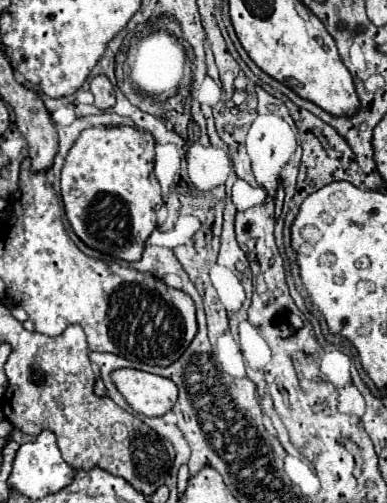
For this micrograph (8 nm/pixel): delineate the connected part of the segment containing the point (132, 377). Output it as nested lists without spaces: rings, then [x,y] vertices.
[[[117,369],[111,375],[125,401],[145,417],[161,417],[177,403],[177,385],[161,375],[139,369]]]

